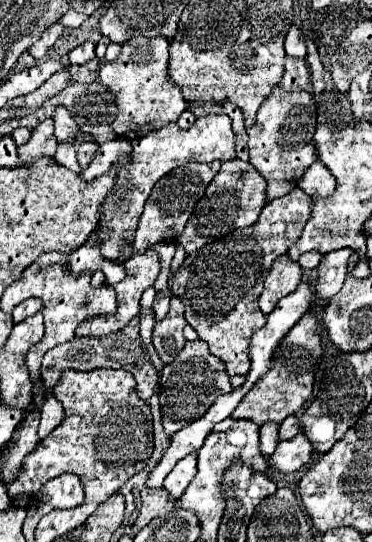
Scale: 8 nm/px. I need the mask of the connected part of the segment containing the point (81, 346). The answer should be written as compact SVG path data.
M126 325L120 331L114 331L114 335L104 335L104 337L74 337L70 343L62 343L44 355L40 373L42 373L44 383L52 389L54 383L58 383L62 369L90 371L90 369L98 369L98 367L130 371L138 383L138 397L144 401L148 401L158 387L158 371L154 369L154 365L148 357L148 351L140 337L138 325Z

